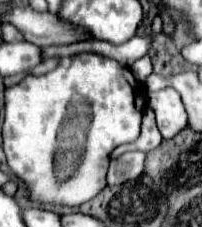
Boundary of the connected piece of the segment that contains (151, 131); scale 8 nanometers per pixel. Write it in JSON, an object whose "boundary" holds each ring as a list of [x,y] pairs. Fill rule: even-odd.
{"boundary":[[[149,106],[149,108],[145,110],[145,114],[143,114],[139,138],[137,138],[135,142],[129,142],[129,144],[119,146],[119,148],[111,154],[111,158],[115,160],[117,156],[121,156],[121,154],[127,152],[127,150],[147,150],[147,152],[151,152],[151,150],[155,150],[155,148],[161,144],[161,140],[163,140],[163,138],[161,138],[159,130],[157,130],[155,114],[153,114],[153,110],[151,110],[151,106]]]}

